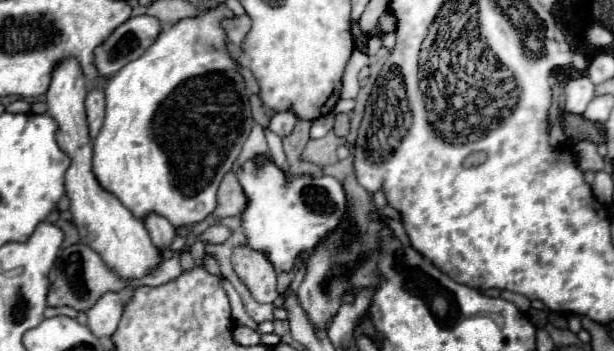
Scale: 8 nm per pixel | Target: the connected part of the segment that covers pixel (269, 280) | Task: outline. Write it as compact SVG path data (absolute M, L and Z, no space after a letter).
M242 244L232 252L232 264L240 280L248 286L252 296L258 302L274 302L278 296L278 280L276 270L264 252L252 250Z

